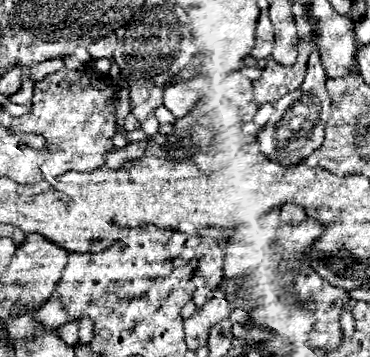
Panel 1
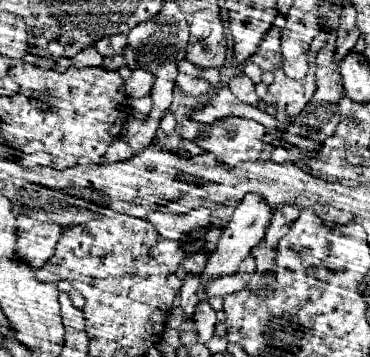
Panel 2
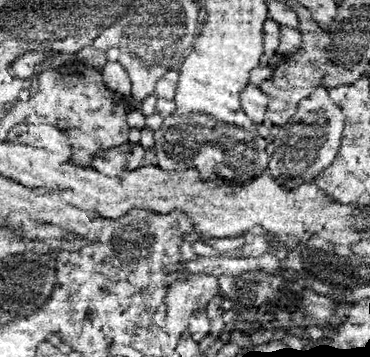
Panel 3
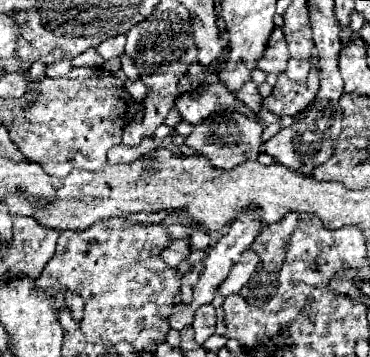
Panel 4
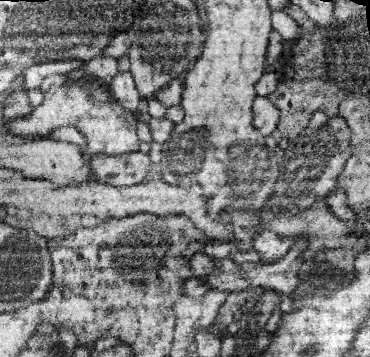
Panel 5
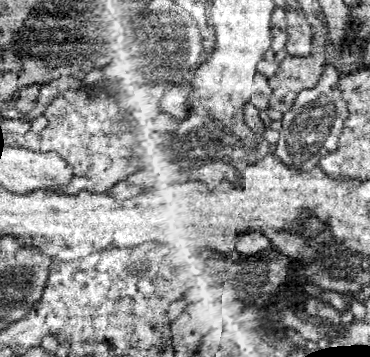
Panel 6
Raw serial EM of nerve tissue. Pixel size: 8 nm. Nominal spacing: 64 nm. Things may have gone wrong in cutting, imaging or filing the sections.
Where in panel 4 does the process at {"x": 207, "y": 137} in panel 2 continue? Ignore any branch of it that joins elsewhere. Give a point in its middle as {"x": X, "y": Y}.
{"x": 228, "y": 138}

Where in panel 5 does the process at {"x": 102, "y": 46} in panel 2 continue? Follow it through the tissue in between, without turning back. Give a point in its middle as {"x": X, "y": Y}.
{"x": 119, "y": 47}

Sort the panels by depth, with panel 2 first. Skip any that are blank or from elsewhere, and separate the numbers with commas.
2, 4, 1, 6, 3, 5

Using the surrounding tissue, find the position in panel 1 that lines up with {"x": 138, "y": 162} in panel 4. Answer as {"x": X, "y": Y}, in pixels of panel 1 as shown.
{"x": 128, "y": 161}

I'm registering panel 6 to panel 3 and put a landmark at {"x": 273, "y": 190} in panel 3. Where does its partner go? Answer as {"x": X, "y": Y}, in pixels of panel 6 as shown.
{"x": 279, "y": 182}

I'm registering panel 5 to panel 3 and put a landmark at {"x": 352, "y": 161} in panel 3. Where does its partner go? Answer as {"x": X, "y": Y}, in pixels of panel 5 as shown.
{"x": 359, "y": 171}

